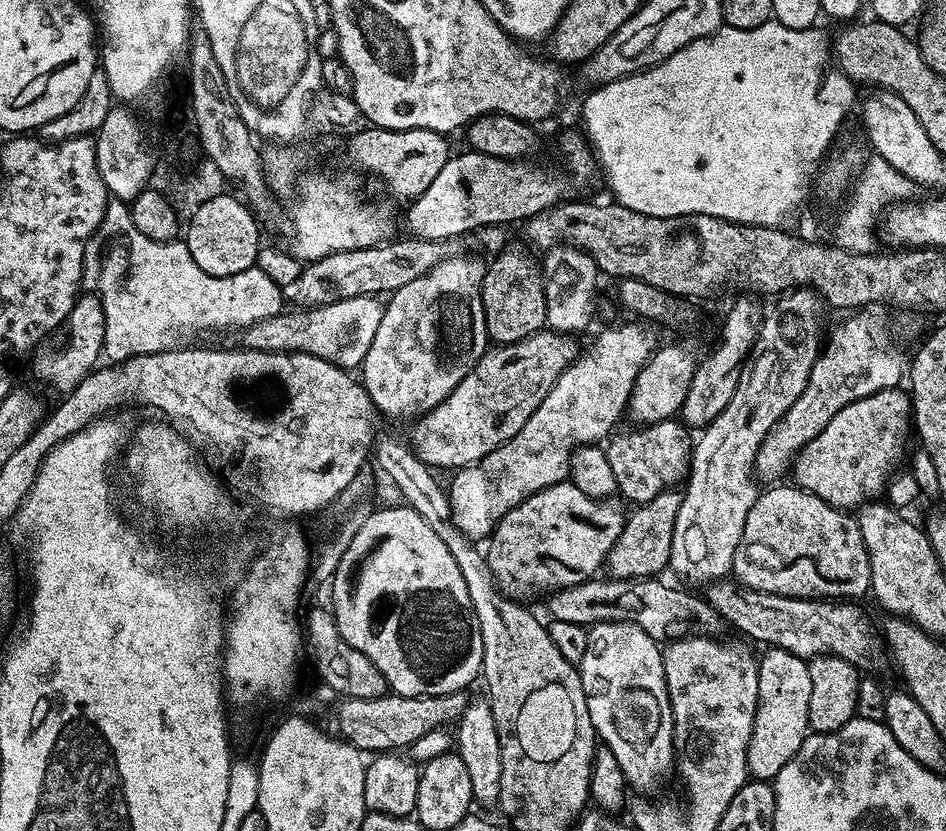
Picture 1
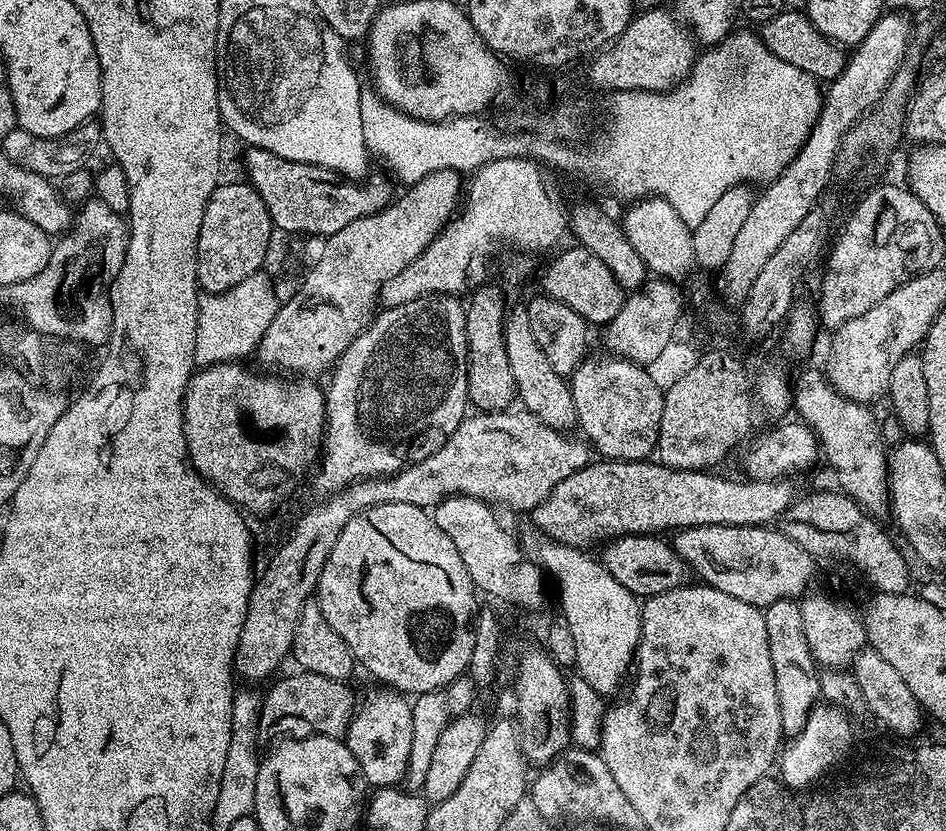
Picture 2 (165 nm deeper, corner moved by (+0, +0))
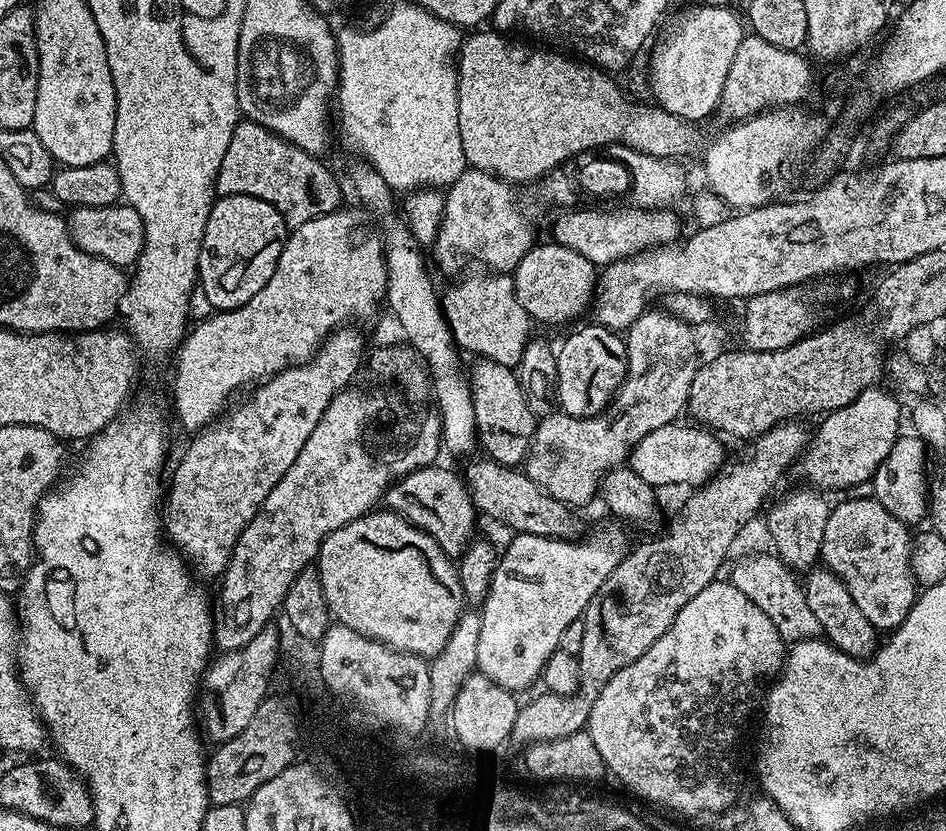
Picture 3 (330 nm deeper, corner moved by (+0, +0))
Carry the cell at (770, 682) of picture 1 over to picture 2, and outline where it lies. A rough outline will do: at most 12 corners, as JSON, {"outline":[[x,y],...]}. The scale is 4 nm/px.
{"outline":[[795,599],[763,609],[781,733],[797,736],[821,699]]}

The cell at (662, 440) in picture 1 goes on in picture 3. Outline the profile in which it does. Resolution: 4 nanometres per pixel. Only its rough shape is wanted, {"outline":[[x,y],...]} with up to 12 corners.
{"outline":[[595,322],[559,345],[558,408],[596,416],[628,373],[628,346]]}

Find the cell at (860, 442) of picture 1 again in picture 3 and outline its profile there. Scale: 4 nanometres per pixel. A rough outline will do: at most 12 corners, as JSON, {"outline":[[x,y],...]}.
{"outline":[[684,422],[646,434],[630,467],[657,490],[707,484],[726,463],[719,435]]}

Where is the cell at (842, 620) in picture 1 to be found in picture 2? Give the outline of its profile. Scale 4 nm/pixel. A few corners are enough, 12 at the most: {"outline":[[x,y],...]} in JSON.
{"outline":[[659,535],[617,536],[604,569],[638,598],[689,583]]}

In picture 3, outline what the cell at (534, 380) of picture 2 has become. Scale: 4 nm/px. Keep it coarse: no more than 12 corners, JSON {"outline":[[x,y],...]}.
{"outline":[[511,275],[443,289],[457,349],[515,369],[534,321]]}

